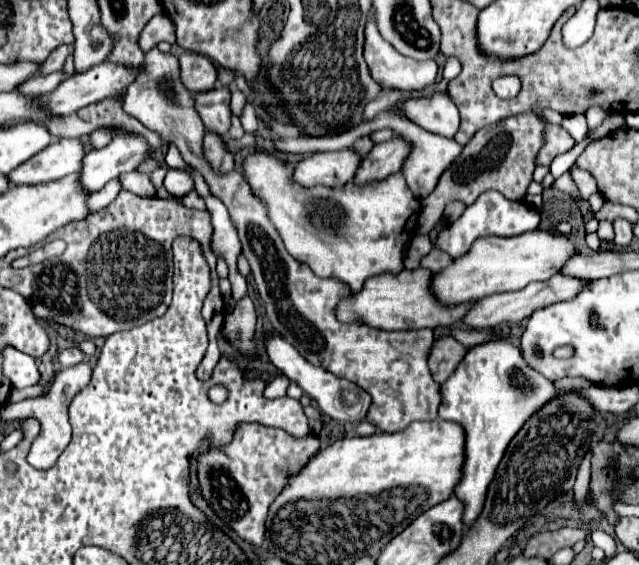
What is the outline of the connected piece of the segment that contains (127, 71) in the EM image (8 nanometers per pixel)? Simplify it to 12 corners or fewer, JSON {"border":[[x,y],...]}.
{"border":[[103,62],[73,74],[43,102],[55,114],[121,94],[141,68]]}

